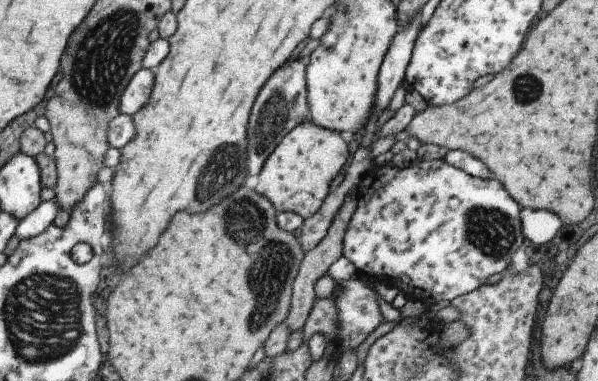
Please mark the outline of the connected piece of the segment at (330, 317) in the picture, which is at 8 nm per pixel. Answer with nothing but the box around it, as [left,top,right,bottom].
[301,297,337,345]

